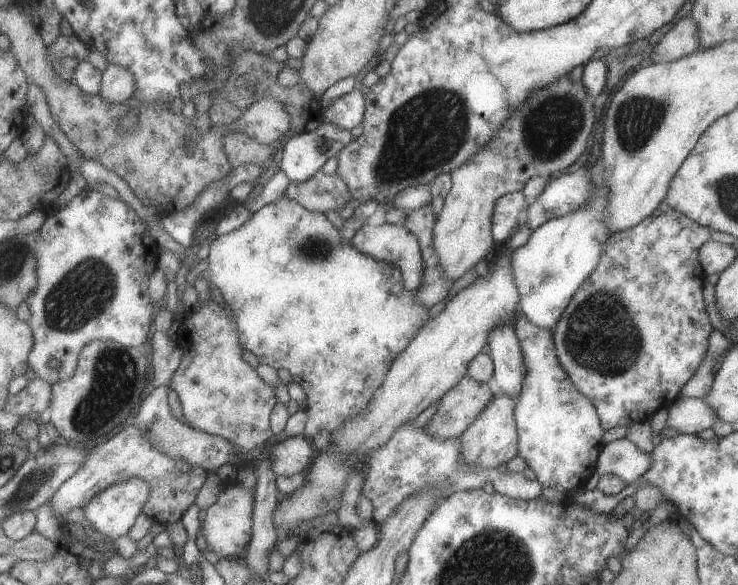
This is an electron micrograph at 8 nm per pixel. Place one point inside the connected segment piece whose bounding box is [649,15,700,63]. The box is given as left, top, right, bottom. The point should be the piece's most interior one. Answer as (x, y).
(681, 40)

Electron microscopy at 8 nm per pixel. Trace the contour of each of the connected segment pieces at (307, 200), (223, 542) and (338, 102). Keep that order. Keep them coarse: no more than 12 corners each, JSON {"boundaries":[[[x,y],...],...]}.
{"boundaries":[[[322,169],[290,181],[285,196],[310,211],[339,213],[352,199],[345,178]],[[227,488],[201,530],[220,559],[245,556],[255,492]],[[359,87],[333,100],[325,122],[349,131],[361,124],[365,99]]]}

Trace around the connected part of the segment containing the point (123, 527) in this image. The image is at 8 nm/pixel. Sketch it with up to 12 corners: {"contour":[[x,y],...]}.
{"contour":[[129,478],[83,509],[103,538],[128,535],[149,501],[149,482]]}

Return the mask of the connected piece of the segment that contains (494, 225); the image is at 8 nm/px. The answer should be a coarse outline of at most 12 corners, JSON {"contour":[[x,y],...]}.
{"contour":[[521,191],[496,200],[491,236],[503,246],[528,206]]}

